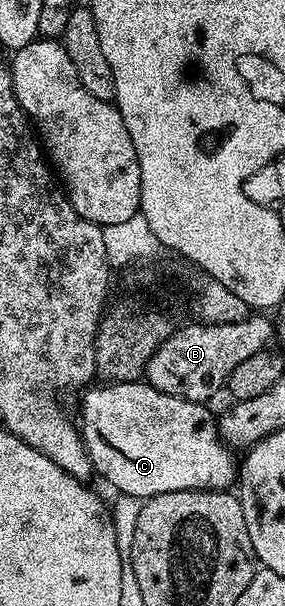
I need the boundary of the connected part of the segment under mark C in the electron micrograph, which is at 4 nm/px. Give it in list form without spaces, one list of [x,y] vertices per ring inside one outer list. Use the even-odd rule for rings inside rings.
[[[101,382],[90,387],[82,396],[85,397],[81,400],[79,427],[94,473],[102,476],[111,487],[118,488],[116,491],[120,495],[148,498],[192,488],[225,490],[232,480],[234,483],[239,472],[238,465],[233,465],[234,453],[221,439],[218,421],[208,412],[205,404],[168,396],[144,382]]]

